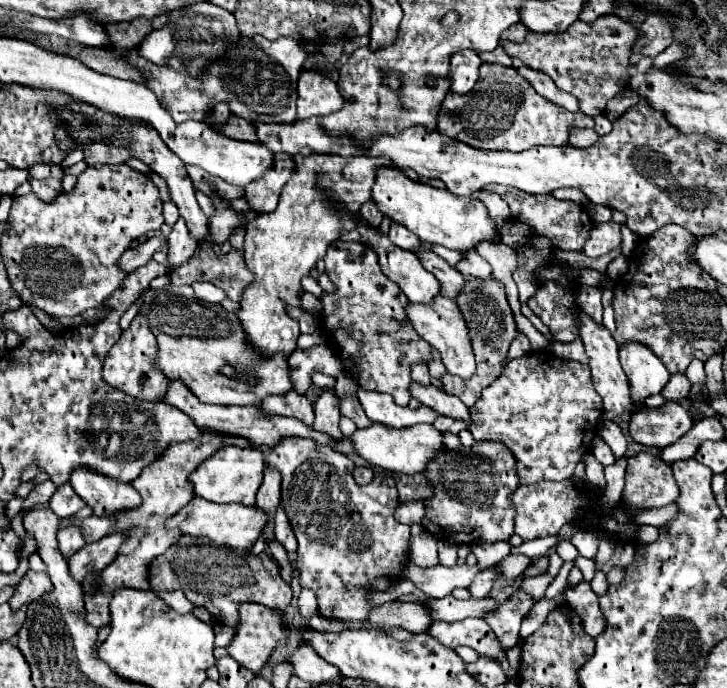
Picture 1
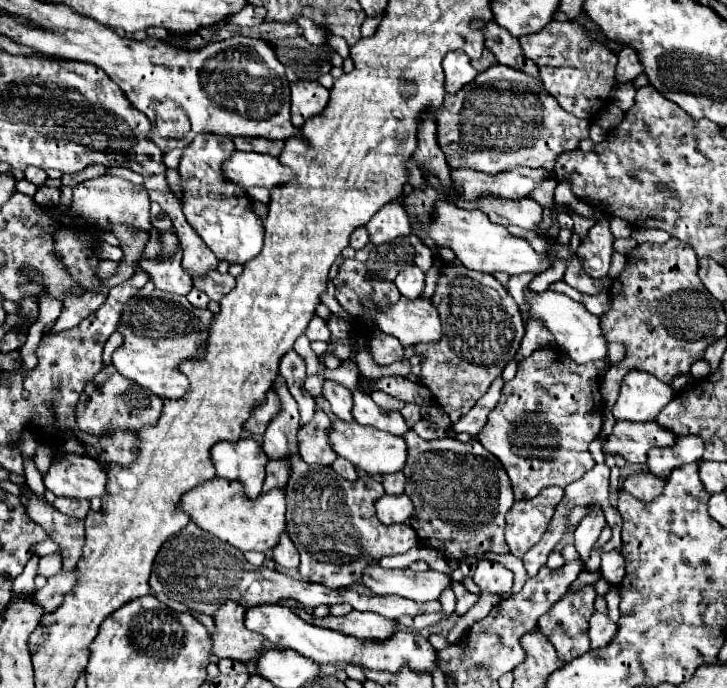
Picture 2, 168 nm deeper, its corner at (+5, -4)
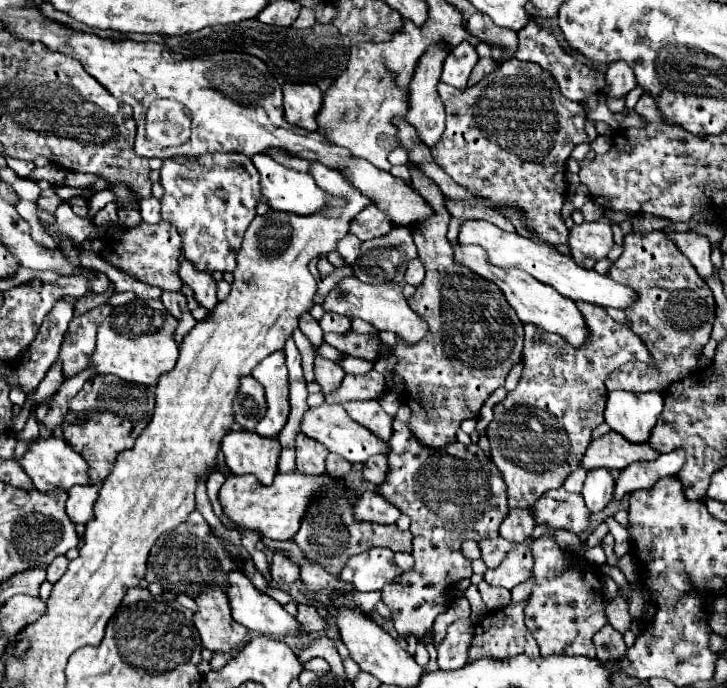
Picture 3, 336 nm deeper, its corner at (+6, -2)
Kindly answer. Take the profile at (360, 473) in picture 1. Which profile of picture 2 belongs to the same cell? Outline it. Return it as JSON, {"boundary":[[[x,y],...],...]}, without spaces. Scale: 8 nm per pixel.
{"boundary":[[[338,457],[332,465],[330,465],[338,475],[342,475],[344,479],[350,479],[350,481],[356,481],[358,479],[358,473],[356,473],[356,469],[354,469],[354,465],[350,463],[350,461],[346,461],[346,459],[342,459],[342,457]]]}

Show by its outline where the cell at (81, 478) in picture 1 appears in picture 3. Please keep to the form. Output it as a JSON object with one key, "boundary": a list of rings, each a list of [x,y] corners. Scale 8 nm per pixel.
{"boundary":[[[57,437],[37,439],[19,463],[25,469],[25,473],[29,473],[29,477],[33,479],[33,485],[37,485],[37,491],[43,491],[49,495],[55,491],[69,491],[75,485],[89,485],[87,461],[77,451],[73,451],[63,439],[57,439]]]}

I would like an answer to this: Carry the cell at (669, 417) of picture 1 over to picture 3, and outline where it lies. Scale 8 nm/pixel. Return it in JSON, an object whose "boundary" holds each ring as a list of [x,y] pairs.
{"boundary":[[[609,431],[607,435],[601,435],[599,439],[593,439],[589,443],[581,465],[585,469],[625,469],[633,461],[651,461],[657,455],[659,451],[655,451],[649,443],[631,443],[621,433]]]}

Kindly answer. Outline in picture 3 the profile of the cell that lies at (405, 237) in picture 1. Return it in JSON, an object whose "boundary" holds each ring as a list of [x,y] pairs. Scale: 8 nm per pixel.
{"boundary":[[[369,205],[363,209],[353,221],[351,221],[351,233],[357,235],[361,241],[383,237],[393,229],[393,221],[385,211],[381,211],[377,205]]]}

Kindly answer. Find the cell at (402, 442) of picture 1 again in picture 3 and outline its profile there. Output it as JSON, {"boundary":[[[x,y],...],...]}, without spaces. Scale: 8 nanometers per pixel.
{"boundary":[[[323,403],[319,407],[311,407],[309,413],[305,413],[305,417],[303,417],[301,431],[305,435],[313,437],[315,441],[319,441],[331,453],[337,453],[337,455],[345,457],[351,463],[365,463],[369,457],[375,457],[375,455],[389,455],[389,449],[391,449],[387,441],[379,439],[377,435],[373,435],[363,425],[351,421],[351,417],[345,413],[345,409],[341,405]]]}

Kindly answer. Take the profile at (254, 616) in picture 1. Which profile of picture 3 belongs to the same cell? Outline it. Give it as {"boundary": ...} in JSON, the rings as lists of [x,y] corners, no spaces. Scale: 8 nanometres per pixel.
{"boundary":[[[207,589],[197,599],[197,613],[193,615],[201,645],[209,651],[231,653],[245,645],[247,629],[233,621],[229,597],[223,591]]]}

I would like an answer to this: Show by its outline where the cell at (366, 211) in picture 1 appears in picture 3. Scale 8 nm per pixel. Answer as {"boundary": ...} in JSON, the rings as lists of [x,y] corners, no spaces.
{"boundary":[[[345,235],[339,245],[337,245],[337,251],[339,255],[345,259],[347,265],[353,265],[353,261],[359,257],[359,247],[361,247],[361,241],[355,237],[355,235]]]}

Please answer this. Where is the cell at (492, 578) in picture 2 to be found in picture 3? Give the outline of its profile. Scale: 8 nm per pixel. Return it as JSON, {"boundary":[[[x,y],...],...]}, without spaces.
{"boundary":[[[519,545],[507,553],[507,557],[503,559],[503,563],[497,569],[487,571],[483,579],[489,585],[513,589],[515,585],[523,583],[531,575],[531,569],[533,569],[533,555],[531,555],[529,547]]]}

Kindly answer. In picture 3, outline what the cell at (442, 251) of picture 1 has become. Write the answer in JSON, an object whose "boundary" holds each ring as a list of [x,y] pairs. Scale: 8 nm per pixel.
{"boundary":[[[452,217],[451,221],[449,222],[447,239],[450,245],[452,246],[452,248],[455,248],[455,246],[458,244],[457,238],[458,238],[458,234],[462,223],[463,223],[463,220],[455,219],[454,217]]]}

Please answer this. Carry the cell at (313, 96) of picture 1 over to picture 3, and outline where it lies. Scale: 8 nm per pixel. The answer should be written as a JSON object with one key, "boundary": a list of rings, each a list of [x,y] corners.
{"boundary":[[[285,83],[283,85],[285,119],[307,131],[317,131],[315,115],[321,109],[323,93],[315,83]]]}

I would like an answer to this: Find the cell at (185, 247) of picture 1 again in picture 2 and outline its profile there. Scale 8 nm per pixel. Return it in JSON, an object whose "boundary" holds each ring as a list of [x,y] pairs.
{"boundary":[[[178,251],[174,257],[166,259],[164,263],[154,261],[154,259],[142,259],[140,267],[150,273],[150,279],[154,281],[156,289],[162,289],[166,293],[176,293],[176,295],[188,295],[192,289],[192,277],[182,269],[180,265],[182,253]]]}

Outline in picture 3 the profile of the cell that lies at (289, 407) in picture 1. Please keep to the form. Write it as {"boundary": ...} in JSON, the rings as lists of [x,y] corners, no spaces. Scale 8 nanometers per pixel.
{"boundary":[[[243,377],[237,401],[233,401],[235,423],[239,423],[247,431],[255,431],[255,425],[257,421],[261,421],[265,409],[265,389],[261,389],[261,383],[253,377]]]}

